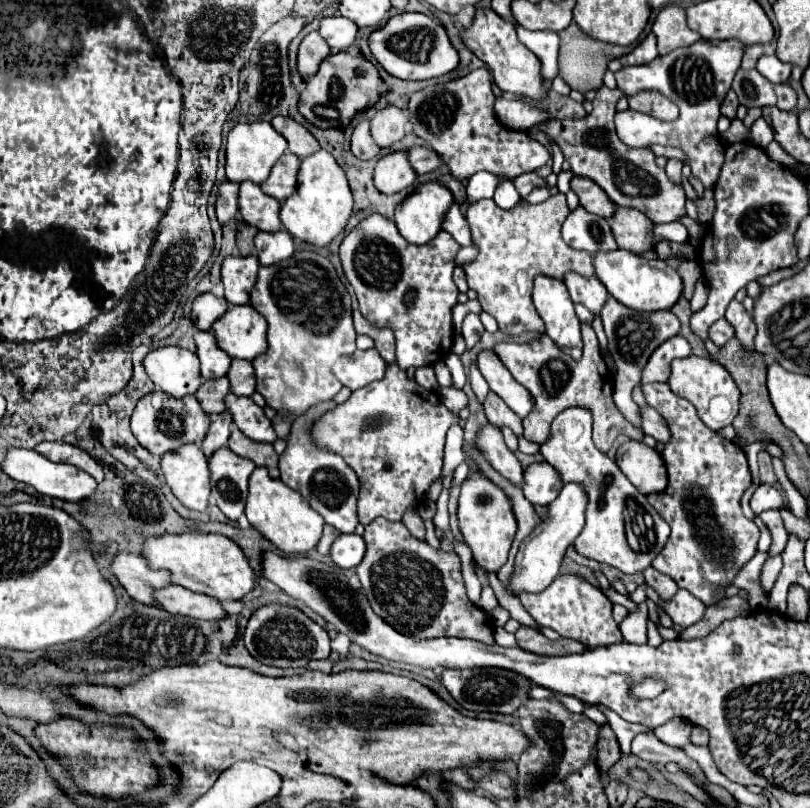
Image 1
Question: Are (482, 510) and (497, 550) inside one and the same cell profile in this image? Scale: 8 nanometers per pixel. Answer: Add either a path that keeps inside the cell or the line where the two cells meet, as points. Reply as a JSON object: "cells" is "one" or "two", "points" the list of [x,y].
{"cells":"one","points":[[493,523]]}

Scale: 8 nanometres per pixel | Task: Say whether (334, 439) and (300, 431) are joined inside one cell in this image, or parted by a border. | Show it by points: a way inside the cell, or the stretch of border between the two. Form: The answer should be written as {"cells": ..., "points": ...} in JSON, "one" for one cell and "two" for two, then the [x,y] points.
{"cells":"two","points":[[337,405],[314,423],[312,435],[320,447],[341,455],[342,459],[345,459],[345,462],[357,473],[360,480],[359,495]]}

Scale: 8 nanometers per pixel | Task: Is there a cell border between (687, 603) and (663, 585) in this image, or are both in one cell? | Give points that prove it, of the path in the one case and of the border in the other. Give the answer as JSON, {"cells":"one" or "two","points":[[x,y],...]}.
{"cells":"two","points":[[648,587],[653,588],[662,601],[672,600],[673,596],[680,589]]}

